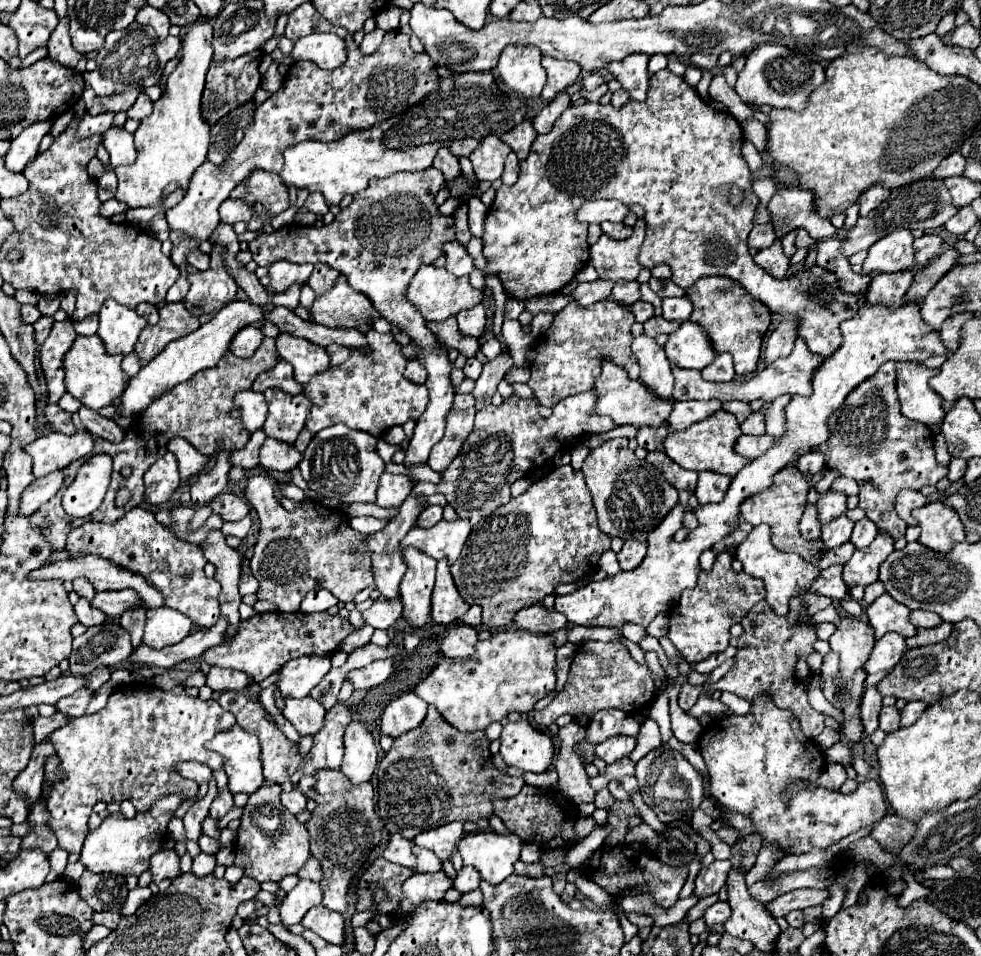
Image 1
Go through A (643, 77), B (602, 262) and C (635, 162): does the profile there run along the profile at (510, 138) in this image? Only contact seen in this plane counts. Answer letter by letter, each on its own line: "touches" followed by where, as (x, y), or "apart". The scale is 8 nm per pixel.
A: apart
B: apart
C: touches (529, 149)

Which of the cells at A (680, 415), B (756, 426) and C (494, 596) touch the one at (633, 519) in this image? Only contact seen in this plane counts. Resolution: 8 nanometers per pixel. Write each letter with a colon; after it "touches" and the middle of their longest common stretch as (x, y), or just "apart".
A: apart
B: apart
C: touches (593, 505)

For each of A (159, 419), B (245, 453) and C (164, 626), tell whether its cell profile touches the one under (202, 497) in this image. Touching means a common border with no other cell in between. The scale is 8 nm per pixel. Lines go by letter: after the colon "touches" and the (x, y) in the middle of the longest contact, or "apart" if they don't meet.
A: touches (223, 447)
B: touches (230, 459)
C: apart

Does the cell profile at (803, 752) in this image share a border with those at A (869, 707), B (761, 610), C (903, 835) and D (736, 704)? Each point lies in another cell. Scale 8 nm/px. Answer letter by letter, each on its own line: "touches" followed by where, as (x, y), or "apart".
A: apart
B: touches (786, 709)
C: touches (880, 818)
D: touches (747, 713)

